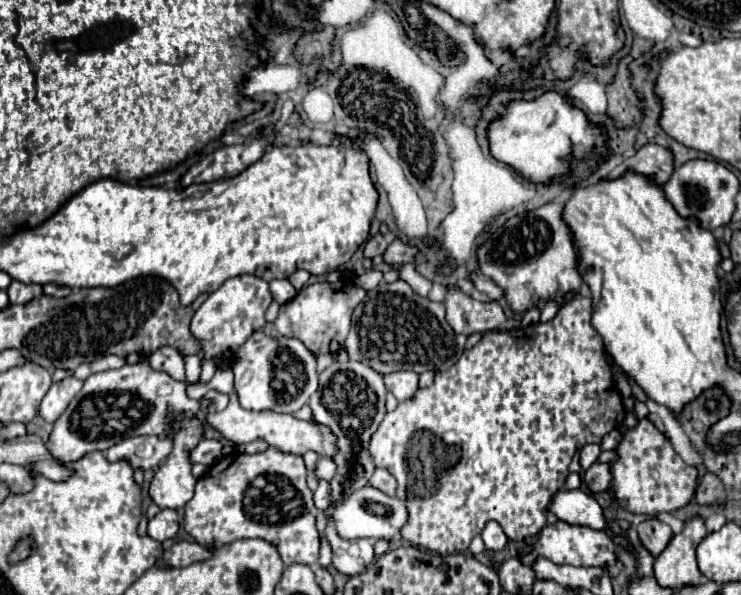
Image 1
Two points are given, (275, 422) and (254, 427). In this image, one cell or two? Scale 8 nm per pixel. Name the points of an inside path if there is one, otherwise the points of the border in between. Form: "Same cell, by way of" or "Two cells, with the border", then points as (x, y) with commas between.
Same cell, by way of (262, 421)

